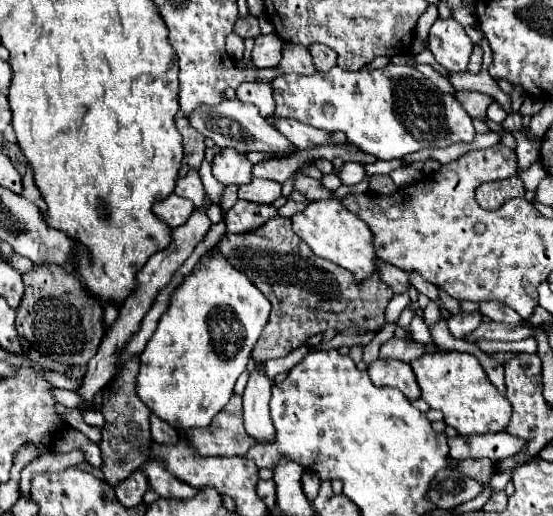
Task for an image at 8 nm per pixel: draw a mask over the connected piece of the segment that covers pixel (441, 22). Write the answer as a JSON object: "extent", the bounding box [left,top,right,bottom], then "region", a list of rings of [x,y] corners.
{"extent":[427,17,473,71],"region":[[[437,17],[429,31],[427,47],[431,49],[435,61],[447,71],[467,71],[473,43],[463,31],[463,25],[457,23],[453,17]]]}

